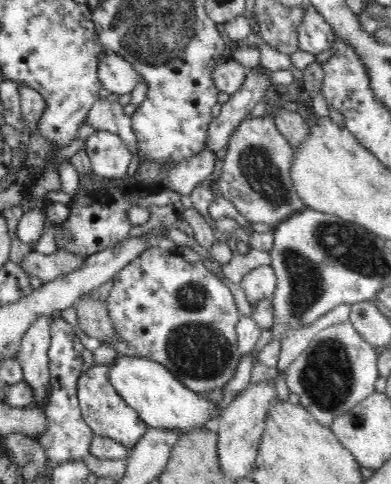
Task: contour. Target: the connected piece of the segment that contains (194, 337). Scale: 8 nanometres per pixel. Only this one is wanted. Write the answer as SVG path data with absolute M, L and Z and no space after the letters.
M169 245L147 249L114 278L105 303L117 335L115 340L108 341L108 345L121 355L147 358L163 365L193 393L205 395L215 389L223 389L233 379L242 356L236 334L239 309L229 287L202 262L188 263Z

